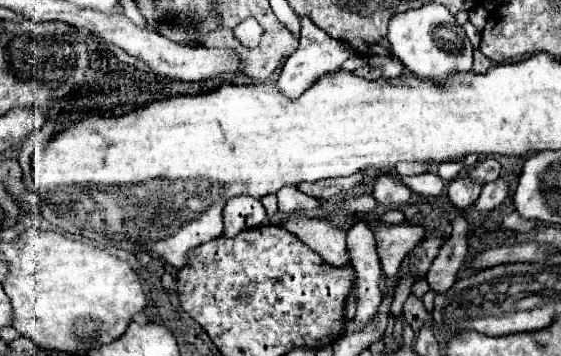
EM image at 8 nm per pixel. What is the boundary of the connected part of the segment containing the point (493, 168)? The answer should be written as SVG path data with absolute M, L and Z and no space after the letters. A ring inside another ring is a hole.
M485 158L485 160L481 160L475 168L471 168L469 176L471 176L471 180L475 180L475 182L487 184L487 182L491 182L491 180L497 180L497 178L499 178L499 172L501 172L501 164L499 164L495 158Z

